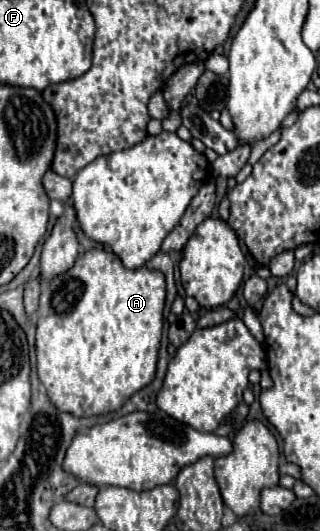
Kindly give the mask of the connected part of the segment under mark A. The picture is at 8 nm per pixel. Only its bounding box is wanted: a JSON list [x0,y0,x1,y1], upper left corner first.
[36,246,166,416]

